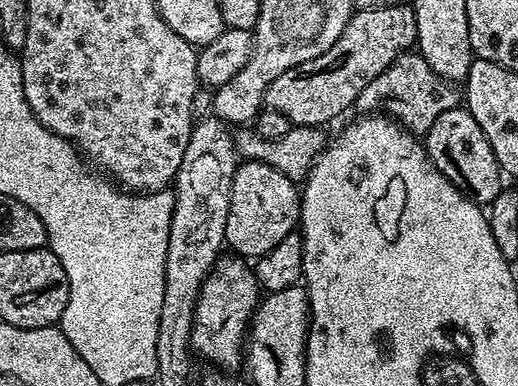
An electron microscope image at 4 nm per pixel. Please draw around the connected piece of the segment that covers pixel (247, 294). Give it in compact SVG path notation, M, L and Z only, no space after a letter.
M224 254L217 259L212 271L204 279L204 285L200 287L200 297L196 303L194 315L194 327L192 330L191 351L196 352L204 360L209 360L209 365L220 370L232 370L228 368L240 368L242 364L242 353L246 343L248 329L252 323L252 316L255 315L262 299L262 287L256 279L253 265L247 259L235 254Z

